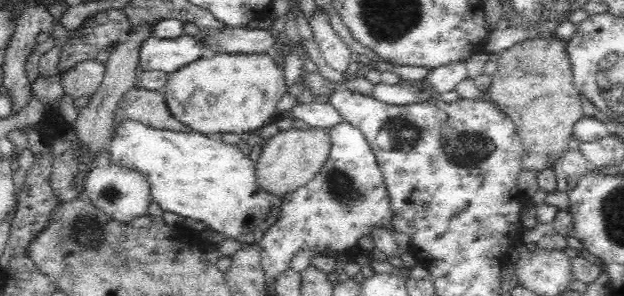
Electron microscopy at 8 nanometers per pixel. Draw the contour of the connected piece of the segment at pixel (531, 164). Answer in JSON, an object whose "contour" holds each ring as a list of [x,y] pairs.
{"contour":[[[555,36],[522,41],[498,53],[497,70],[491,75],[491,85],[488,88],[490,101],[499,107],[514,125],[521,143],[522,167],[526,171],[537,173],[552,168],[554,162],[563,154],[566,145],[570,143],[572,126],[583,117],[581,97],[572,83],[564,46],[564,41]]]}

